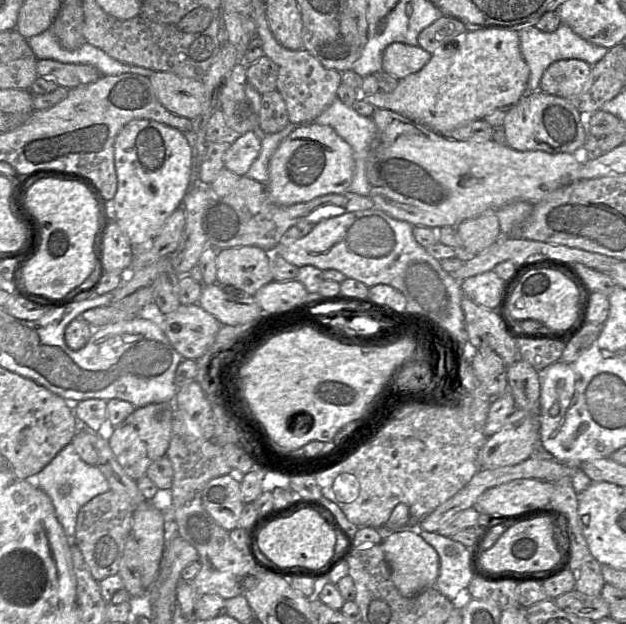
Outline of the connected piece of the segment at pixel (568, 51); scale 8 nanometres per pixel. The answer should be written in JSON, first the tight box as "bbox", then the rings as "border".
{"bbox":[518,23,609,92],"border":[[[561,23],[554,32],[543,32],[536,26],[533,26],[518,31],[518,34],[520,38],[521,53],[530,70],[527,92],[533,92],[540,89],[542,75],[547,67],[553,62],[562,59],[579,59],[585,61],[590,66],[593,66],[609,51],[606,47],[595,45],[583,39],[564,23]]]}

